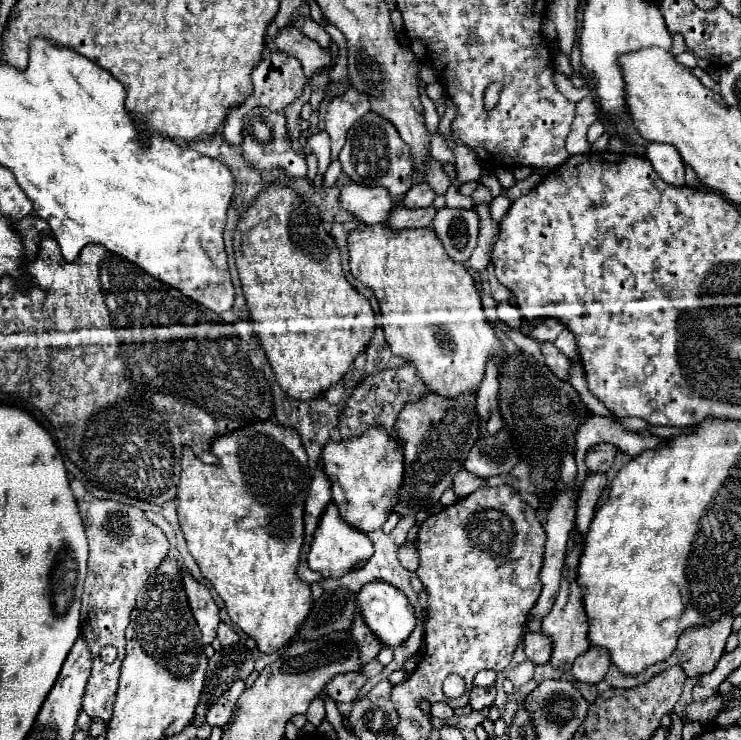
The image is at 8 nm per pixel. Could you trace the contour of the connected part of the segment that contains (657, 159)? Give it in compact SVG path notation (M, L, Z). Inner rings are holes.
M648 144L646 158L652 162L658 176L670 186L684 186L684 162L674 146L668 144Z

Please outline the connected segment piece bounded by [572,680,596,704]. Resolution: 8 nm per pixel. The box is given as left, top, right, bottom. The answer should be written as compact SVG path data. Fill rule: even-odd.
M572 680L572 684L580 690L580 694L584 696L586 702L592 704L596 700L596 686L594 684L584 684L584 682L574 682L574 680Z

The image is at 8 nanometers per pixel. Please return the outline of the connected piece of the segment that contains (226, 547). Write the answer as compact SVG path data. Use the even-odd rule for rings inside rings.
M274 420L250 422L240 430L216 436L210 442L210 454L218 458L212 466L200 462L188 446L182 450L182 474L176 490L180 528L188 552L200 566L202 576L224 600L230 618L256 640L256 646L262 652L270 654L290 642L312 606L310 586L296 576L304 538L302 514L310 488L308 456L298 432Z

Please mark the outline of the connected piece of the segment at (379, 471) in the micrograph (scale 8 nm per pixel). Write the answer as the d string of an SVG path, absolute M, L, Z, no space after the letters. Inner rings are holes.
M372 428L352 440L330 440L322 450L322 470L332 484L332 502L338 506L346 524L366 534L382 528L396 504L396 490L404 474L404 456L392 434Z

